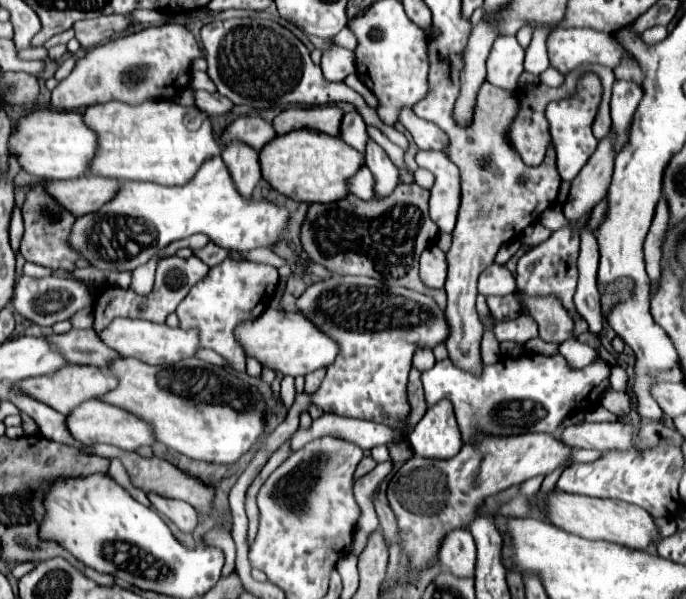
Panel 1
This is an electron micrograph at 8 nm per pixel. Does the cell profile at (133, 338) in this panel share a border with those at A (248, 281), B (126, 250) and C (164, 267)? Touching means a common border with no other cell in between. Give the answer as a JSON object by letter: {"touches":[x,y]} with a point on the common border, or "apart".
{"A":{"touches":[194,329]},"B":"apart","C":{"touches":[131,318]}}

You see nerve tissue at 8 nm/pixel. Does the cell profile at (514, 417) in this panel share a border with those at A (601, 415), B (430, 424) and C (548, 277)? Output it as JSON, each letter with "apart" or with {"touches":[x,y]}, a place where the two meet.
{"A":{"touches":[592,408]},"B":{"touches":[440,401]},"C":"apart"}

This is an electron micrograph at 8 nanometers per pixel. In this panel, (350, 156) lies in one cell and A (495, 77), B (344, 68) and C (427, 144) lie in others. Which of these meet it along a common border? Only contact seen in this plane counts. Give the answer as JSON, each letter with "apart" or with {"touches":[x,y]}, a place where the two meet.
{"A":"apart","B":"apart","C":"apart"}

